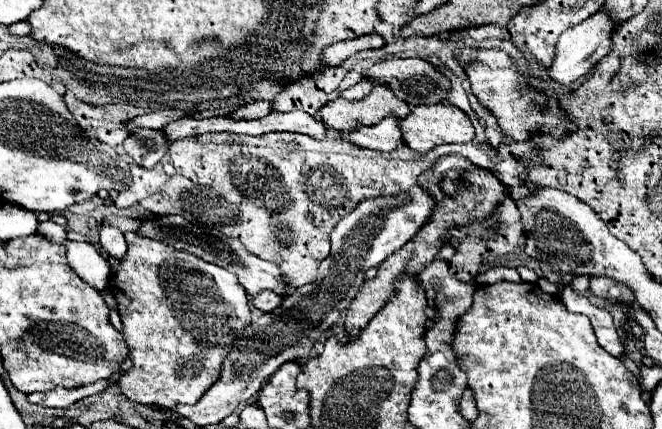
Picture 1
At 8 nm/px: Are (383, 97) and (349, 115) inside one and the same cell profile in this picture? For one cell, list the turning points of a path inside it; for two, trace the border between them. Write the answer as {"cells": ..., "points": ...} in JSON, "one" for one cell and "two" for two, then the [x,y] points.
{"cells":"one","points":[[366,104]]}

